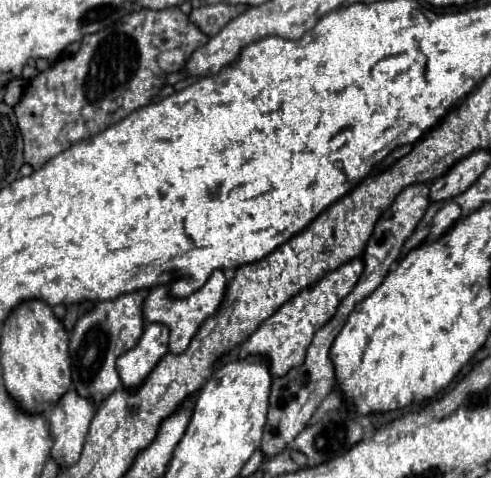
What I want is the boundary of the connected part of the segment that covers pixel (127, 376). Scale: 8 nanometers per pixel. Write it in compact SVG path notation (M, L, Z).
M148 323L136 347L118 357L116 371L120 375L122 387L126 391L138 389L166 353L168 353L168 327L162 323Z

